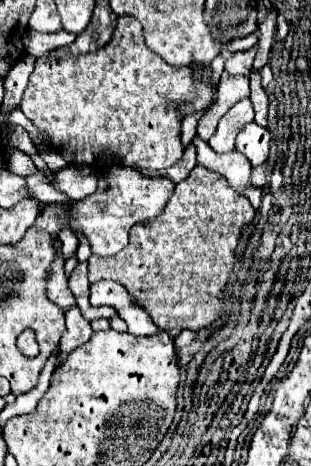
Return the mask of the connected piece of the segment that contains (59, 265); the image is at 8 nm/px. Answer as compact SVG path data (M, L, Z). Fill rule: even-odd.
M55 236L53 238L55 242L55 250L57 250L57 256L55 256L55 262L51 264L49 268L49 280L47 280L47 296L51 298L53 304L57 304L63 314L67 310L71 310L73 306L77 306L71 290L67 288L67 276L65 276L65 258L61 254L61 240Z

